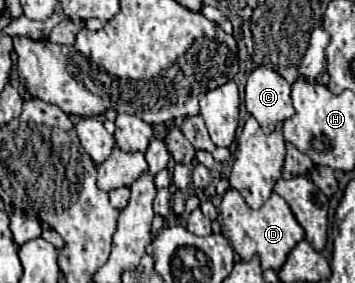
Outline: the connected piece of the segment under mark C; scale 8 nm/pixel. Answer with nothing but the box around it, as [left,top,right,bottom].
[245,66,295,132]

